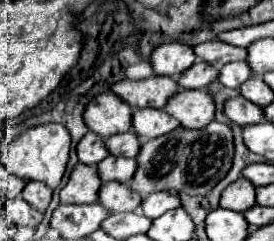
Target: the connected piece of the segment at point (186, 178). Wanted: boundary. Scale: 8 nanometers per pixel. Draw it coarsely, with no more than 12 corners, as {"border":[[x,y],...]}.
{"border":[[229,124],[141,146],[131,188],[205,196],[231,170]]}

